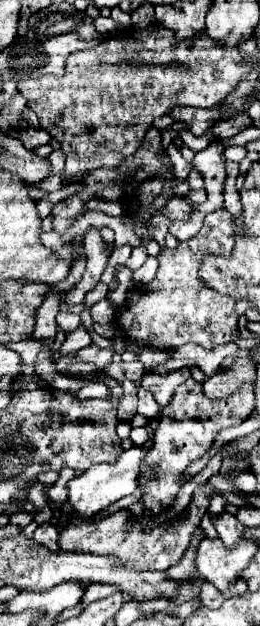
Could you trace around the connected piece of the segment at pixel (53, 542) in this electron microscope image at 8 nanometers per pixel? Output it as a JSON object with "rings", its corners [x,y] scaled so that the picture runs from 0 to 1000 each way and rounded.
{"rings":[[[192,835],[154,839],[154,842],[131,848],[131,861],[138,861],[154,871],[185,874],[185,877],[215,877],[215,874],[223,874],[223,842],[215,842],[215,839],[192,839]]]}

